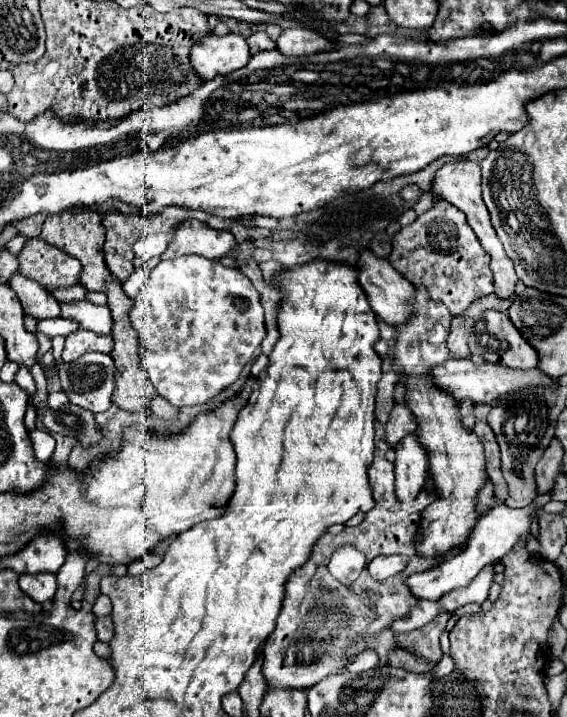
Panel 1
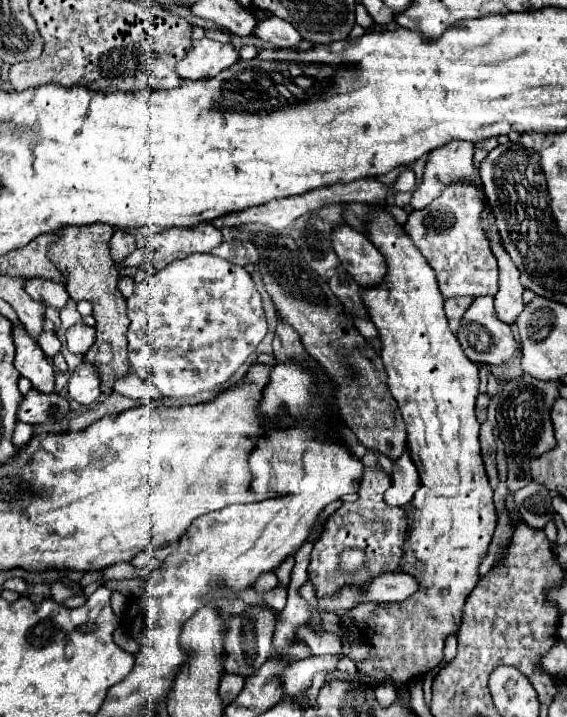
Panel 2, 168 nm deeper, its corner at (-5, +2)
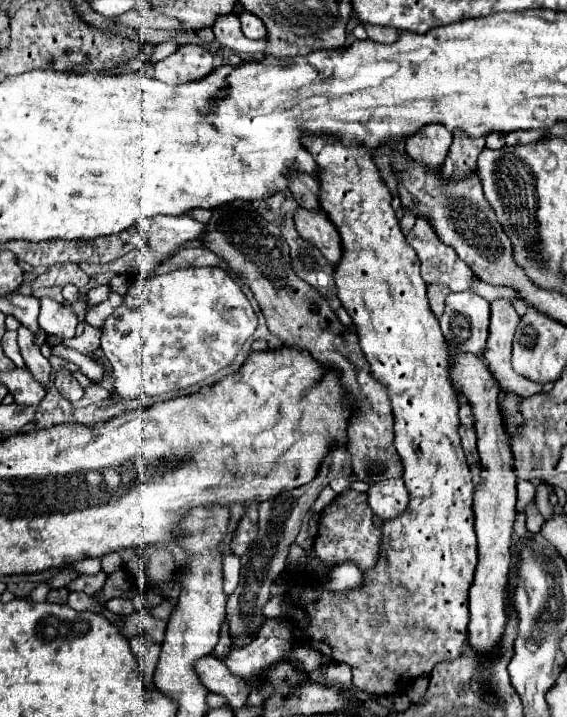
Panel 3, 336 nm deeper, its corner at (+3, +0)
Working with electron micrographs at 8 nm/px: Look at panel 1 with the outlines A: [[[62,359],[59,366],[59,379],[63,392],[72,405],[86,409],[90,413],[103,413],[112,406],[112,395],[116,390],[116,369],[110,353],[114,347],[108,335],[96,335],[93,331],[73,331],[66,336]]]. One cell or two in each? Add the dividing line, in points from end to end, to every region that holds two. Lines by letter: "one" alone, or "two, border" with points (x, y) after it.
A: two, border (109, 355), (104, 352), (89, 351), (75, 360), (65, 363)

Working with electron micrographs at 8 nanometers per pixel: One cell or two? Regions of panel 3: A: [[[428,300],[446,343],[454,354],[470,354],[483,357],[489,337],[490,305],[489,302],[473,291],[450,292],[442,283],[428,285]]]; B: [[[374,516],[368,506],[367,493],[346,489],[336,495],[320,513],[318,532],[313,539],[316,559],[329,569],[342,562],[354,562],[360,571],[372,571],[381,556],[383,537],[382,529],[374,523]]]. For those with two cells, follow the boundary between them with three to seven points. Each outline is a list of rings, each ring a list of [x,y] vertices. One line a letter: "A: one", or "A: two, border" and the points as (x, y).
A: two, border (451, 292), (445, 298), (444, 308), (439, 320)
B: one

